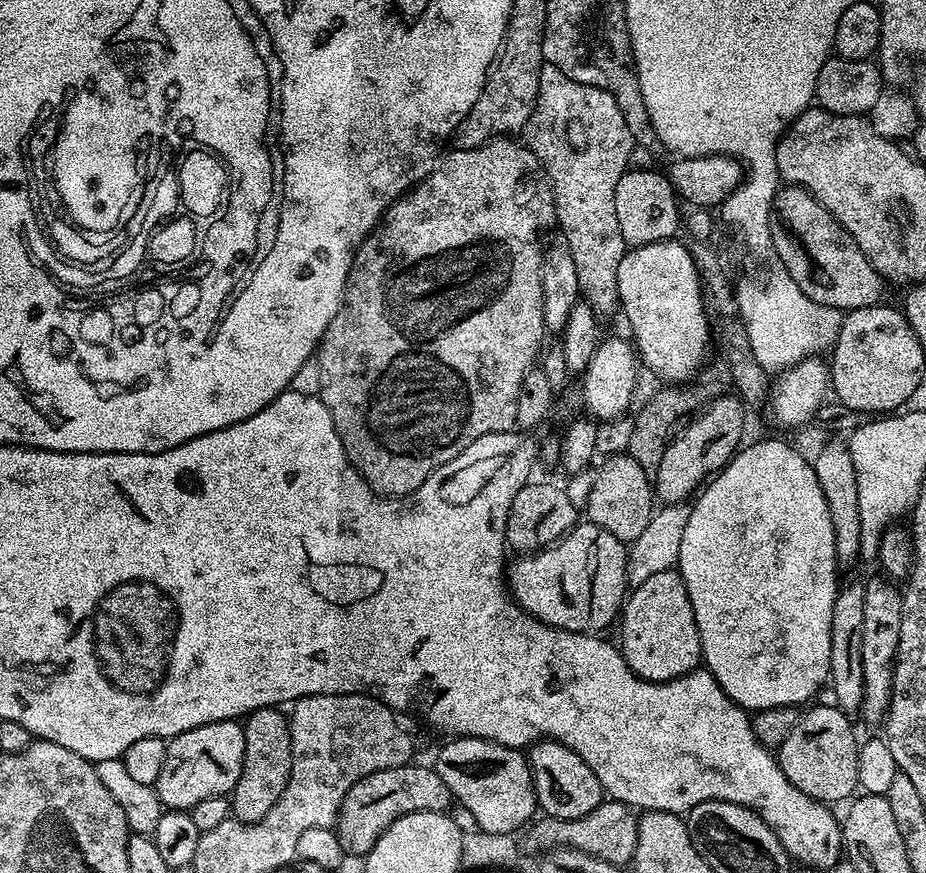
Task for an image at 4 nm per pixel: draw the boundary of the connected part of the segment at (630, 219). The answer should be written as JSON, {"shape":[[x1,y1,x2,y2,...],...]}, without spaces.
{"shape":[[629,170,618,178,618,190,614,190,614,211,618,214,618,230,622,230,622,238,628,248,641,248,673,239,677,235,676,227,682,224,679,206,676,190,663,171]]}

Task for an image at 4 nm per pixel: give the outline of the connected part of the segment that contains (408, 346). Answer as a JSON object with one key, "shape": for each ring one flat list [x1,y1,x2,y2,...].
{"shape":[[453,147,453,152,445,151,439,157,438,163,433,168,425,180,408,189,403,196,393,200,388,205,388,209,380,218,380,223,369,232,368,237,360,242,359,248,356,250,356,256,352,260,350,266,350,274,348,281,344,287,344,301,340,303,338,314,334,314,334,318,330,322,330,326,326,330,326,334,320,339,320,346,315,353,315,360,322,366,322,390,319,398,326,406,326,410,330,410,330,418,334,418,334,430,338,430,338,438,342,442,342,446,346,450,346,454,350,458,350,462,355,466,360,477,363,478,371,487,377,496,385,498,399,498,408,496,414,490,418,490,418,486,422,486,422,482,426,482,426,478,434,471,442,466,446,466,446,462,454,462,454,458,458,458,462,454,462,450,466,450,466,446,470,446,470,442,478,442,478,438,482,438,486,434,498,434,499,432,510,432,516,428,516,415,518,414,518,390,522,386,522,378,526,378,526,374,537,363,536,355,540,352,540,347,544,344,544,335,546,329,544,326,544,315,542,314,542,266,544,265,544,248,540,244,540,231,549,223,550,225,556,219,556,201,552,199,552,186,548,182,548,177,543,168,540,167,539,158,534,155,529,148,525,152,480,152,477,148]]}

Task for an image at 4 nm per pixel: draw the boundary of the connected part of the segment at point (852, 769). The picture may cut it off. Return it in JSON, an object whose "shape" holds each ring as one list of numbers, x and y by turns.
{"shape":[[812,707,801,715,798,726,794,726,786,742,782,742,778,750,780,769,789,782,802,790,802,794,819,800,821,804,836,806,839,800,847,801,857,791,860,744,848,721,851,720,849,713,837,707]]}

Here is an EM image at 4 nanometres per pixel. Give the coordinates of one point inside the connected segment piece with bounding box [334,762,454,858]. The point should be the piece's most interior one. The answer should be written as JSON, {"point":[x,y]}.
{"point":[374,803]}

